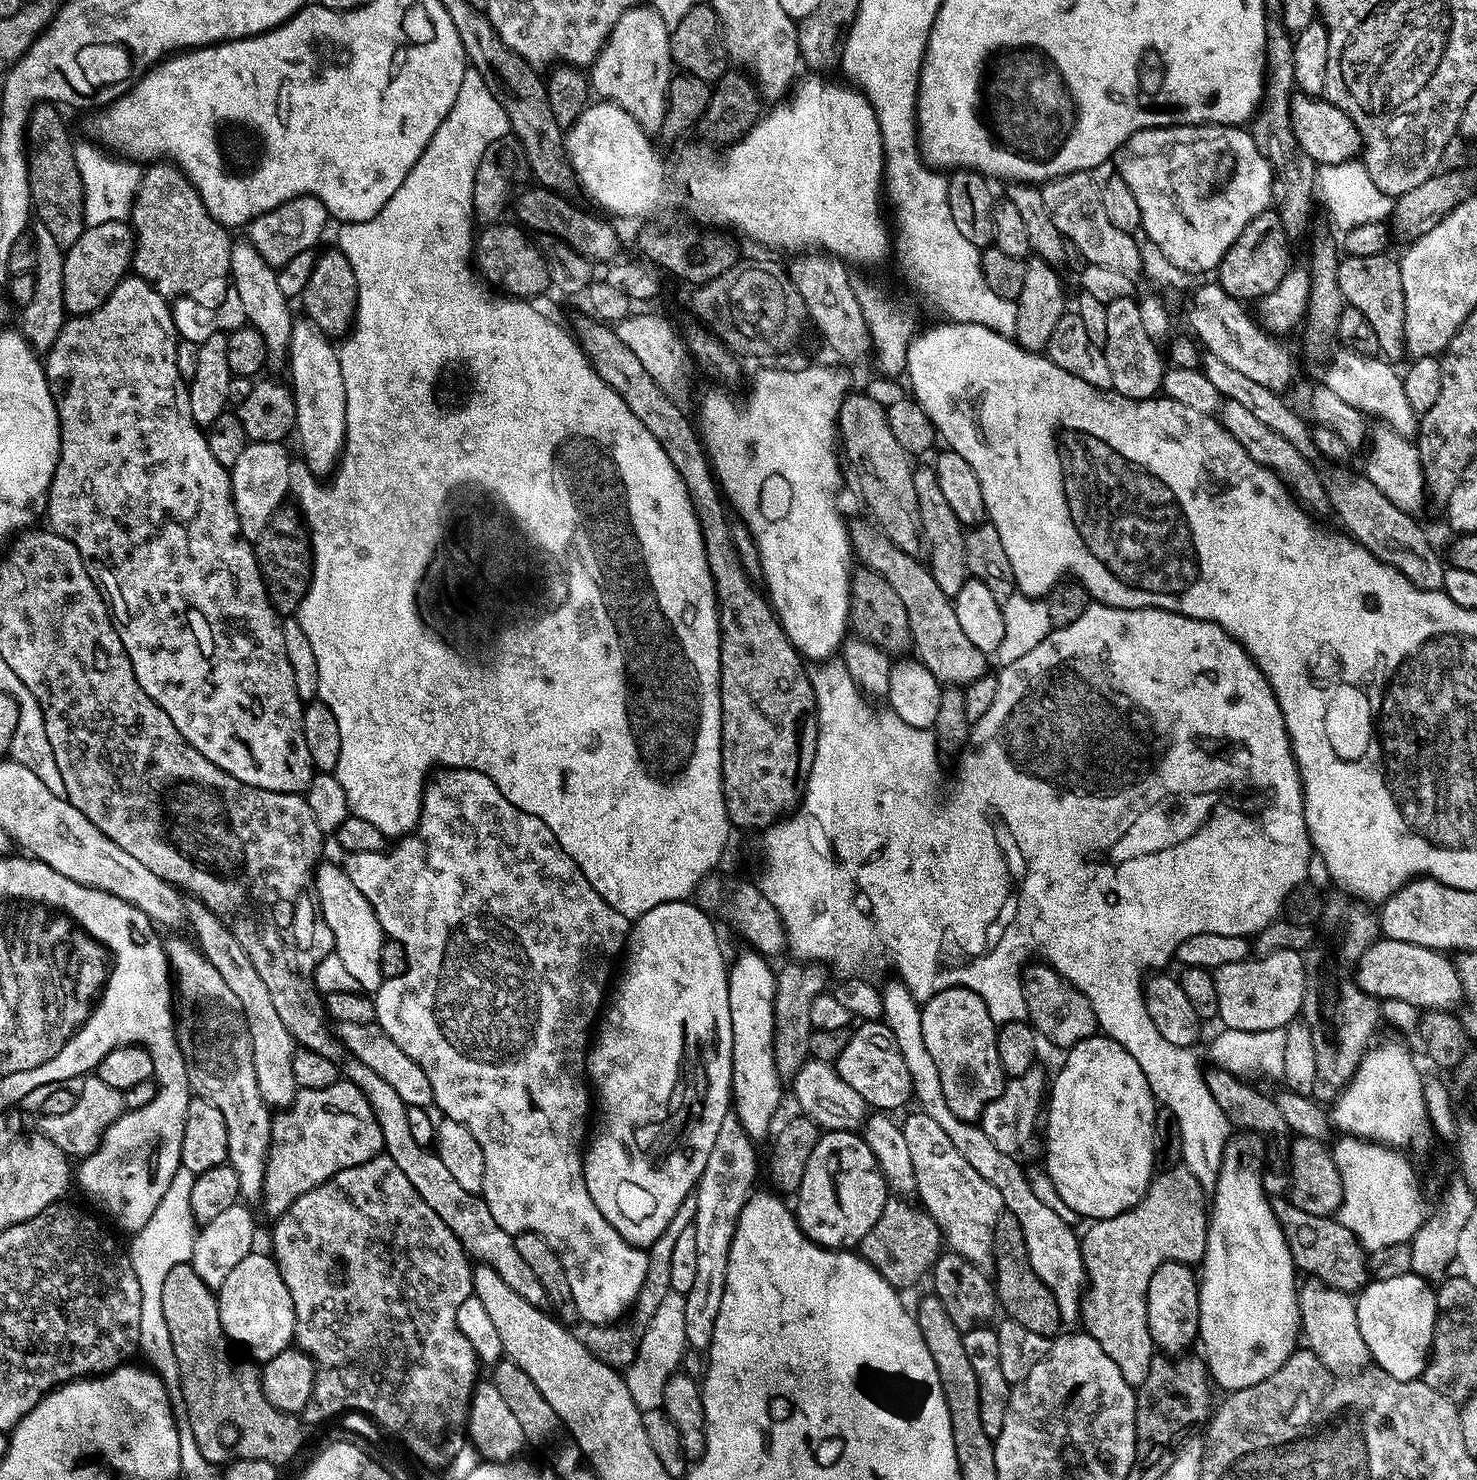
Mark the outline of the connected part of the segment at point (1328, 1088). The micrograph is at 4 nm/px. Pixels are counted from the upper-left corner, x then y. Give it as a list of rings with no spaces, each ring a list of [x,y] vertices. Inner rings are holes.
[[[1336,894],[1323,901],[1318,928],[1321,933],[1332,932],[1329,936],[1321,935],[1314,945],[1307,950],[1304,956],[1304,1007],[1302,1018],[1312,1027],[1315,1065],[1317,1066],[1317,1078],[1314,1081],[1312,1096],[1317,1101],[1335,1101],[1352,1080],[1352,1075],[1358,1070],[1365,1052],[1373,1043],[1372,1035],[1376,1032],[1376,1023],[1381,1023],[1382,1008],[1376,997],[1367,996],[1356,984],[1353,966],[1359,964],[1362,954],[1371,944],[1376,943],[1381,935],[1380,917],[1372,912],[1367,903],[1347,894]]]

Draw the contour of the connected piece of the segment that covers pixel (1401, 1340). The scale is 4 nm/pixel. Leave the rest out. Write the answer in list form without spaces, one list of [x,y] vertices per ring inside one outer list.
[[[1419,1278],[1388,1281],[1373,1279],[1360,1289],[1355,1301],[1362,1342],[1366,1342],[1375,1367],[1399,1380],[1421,1379],[1432,1350],[1433,1289]]]

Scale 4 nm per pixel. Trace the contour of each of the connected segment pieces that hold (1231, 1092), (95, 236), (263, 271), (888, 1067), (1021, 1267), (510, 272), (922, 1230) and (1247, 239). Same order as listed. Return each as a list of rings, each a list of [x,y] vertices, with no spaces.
[[[1215,1066],[1207,1069],[1206,1079],[1210,1094],[1214,1094],[1214,1102],[1218,1102],[1218,1106],[1222,1106],[1222,1114],[1226,1114],[1226,1118],[1233,1129],[1251,1130],[1263,1137],[1265,1141],[1268,1139],[1272,1143],[1270,1146],[1267,1145],[1266,1148],[1264,1191],[1272,1198],[1283,1197],[1290,1188],[1288,1177],[1290,1169],[1286,1163],[1290,1147],[1290,1129],[1286,1118],[1282,1118],[1282,1110],[1278,1110],[1275,1099],[1270,1096],[1269,1098],[1263,1096],[1258,1089],[1251,1088],[1248,1085],[1251,1083],[1245,1082],[1241,1077]]]
[[[115,220],[85,227],[84,232],[67,248],[62,266],[62,294],[64,295],[64,311],[69,317],[85,316],[118,287],[129,275],[132,266],[132,250],[134,233],[125,221]]]
[[[251,242],[243,243],[233,243],[230,250],[230,266],[228,267],[230,279],[238,290],[238,298],[242,298],[245,321],[256,328],[258,334],[262,334],[262,338],[266,338],[269,361],[273,365],[275,363],[283,365],[288,354],[288,343],[294,323],[294,315],[292,316],[291,310],[288,309],[290,300],[278,287],[277,269],[271,268],[266,258],[258,254],[258,250]]]
[[[870,1020],[859,1025],[857,1032],[853,1031],[846,1042],[846,1050],[834,1061],[834,1067],[846,1082],[846,1086],[858,1090],[862,1094],[864,1103],[872,1110],[893,1110],[900,1108],[907,1100],[913,1099],[912,1083],[910,1082],[910,1070],[906,1070],[906,1062],[902,1058],[902,1050],[898,1050],[898,1042],[894,1042],[894,1034],[880,1020]]]
[[[1006,1210],[994,1226],[992,1266],[996,1298],[999,1307],[1004,1312],[1003,1315],[1009,1320],[1026,1326],[1026,1330],[1031,1330],[1034,1334],[1042,1334],[1049,1338],[1055,1337],[1062,1328],[1058,1302],[1054,1302],[1052,1291],[1034,1274],[1026,1254],[1025,1239],[1022,1238],[1022,1228],[1018,1226],[1018,1218],[1014,1218],[1014,1214]]]
[[[515,223],[489,224],[474,240],[474,268],[493,289],[513,298],[531,301],[533,296],[542,296],[549,291],[548,265],[541,249],[531,244],[524,235],[523,227]]]
[[[889,1198],[886,1206],[882,1206],[882,1214],[878,1214],[878,1222],[870,1226],[870,1234],[866,1234],[858,1245],[859,1255],[865,1262],[874,1266],[874,1270],[878,1270],[878,1274],[882,1274],[882,1278],[897,1290],[912,1288],[923,1276],[925,1279],[942,1251],[940,1227],[934,1218],[923,1207],[908,1203],[912,1202],[904,1198]]]
[[[1274,210],[1258,214],[1244,227],[1242,234],[1238,234],[1234,246],[1226,250],[1218,269],[1220,288],[1241,302],[1260,301],[1270,294],[1270,290],[1274,290],[1274,286],[1278,286],[1278,282],[1282,282],[1282,278],[1286,278],[1290,267],[1288,247],[1290,241],[1282,226],[1282,218],[1278,218]]]

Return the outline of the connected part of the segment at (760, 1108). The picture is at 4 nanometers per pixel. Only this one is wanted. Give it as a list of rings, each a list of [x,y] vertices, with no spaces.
[[[744,950],[744,953],[737,958],[736,961],[731,961],[728,970],[728,993],[730,994],[730,1026],[734,1034],[734,1046],[732,1047],[732,1099],[734,1101],[734,1115],[739,1120],[740,1125],[747,1130],[748,1135],[752,1137],[753,1141],[760,1142],[760,1139],[768,1132],[768,1127],[772,1124],[772,1115],[780,1108],[780,1087],[782,1081],[776,1072],[774,1066],[774,994],[776,993],[776,972],[771,968],[769,961],[761,956],[755,950]]]

